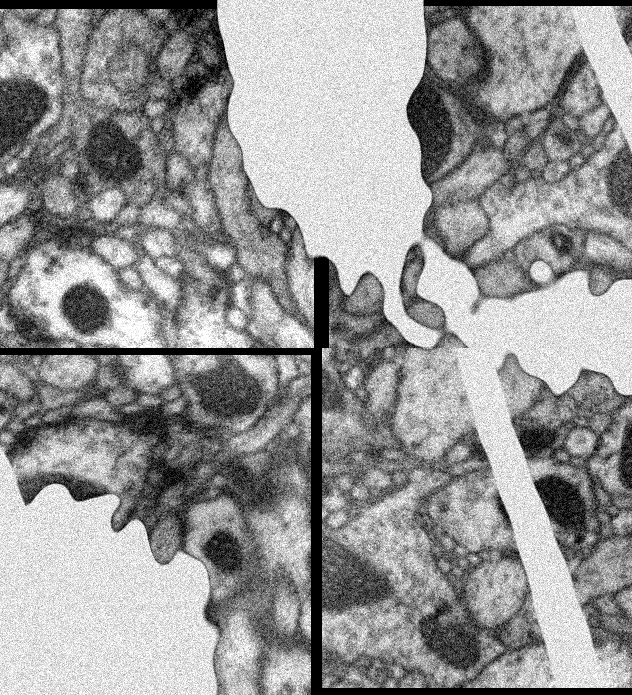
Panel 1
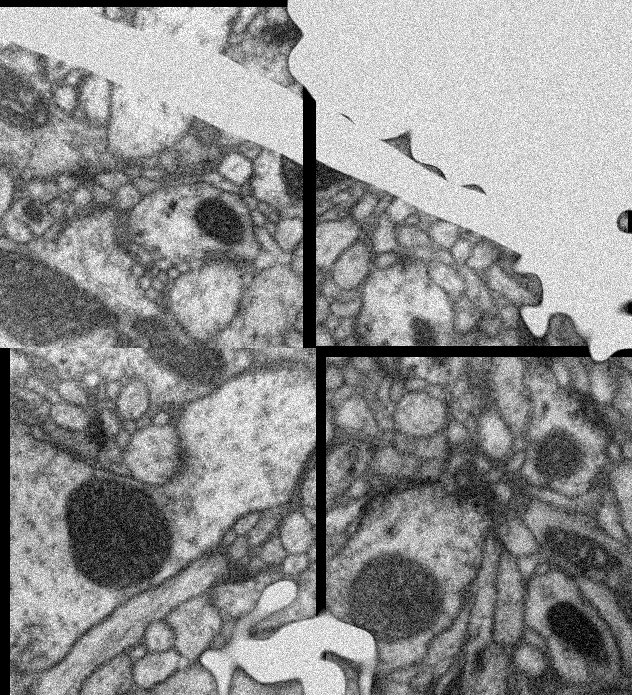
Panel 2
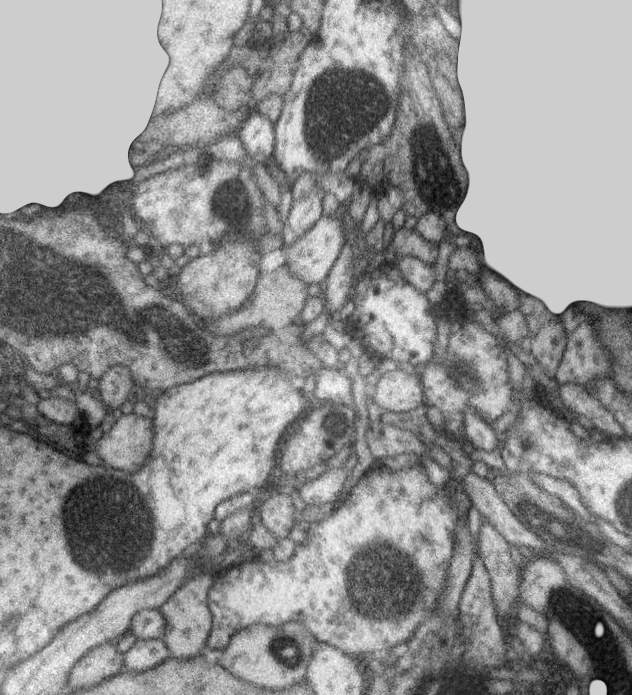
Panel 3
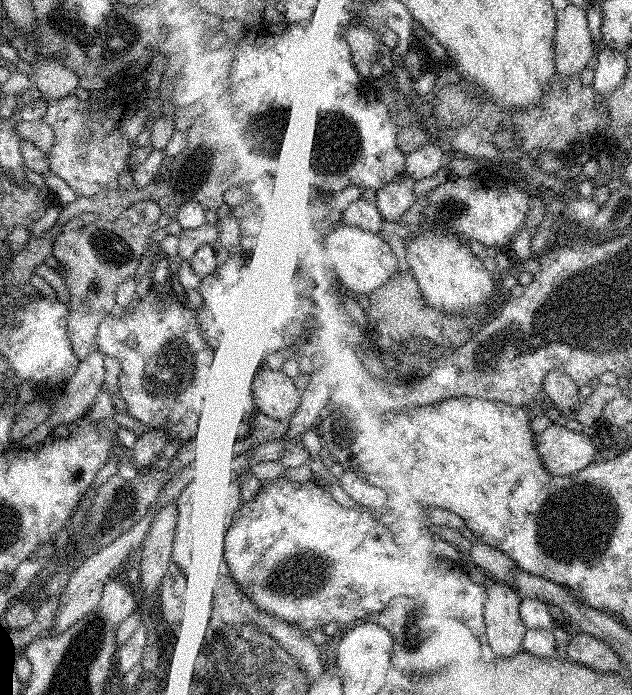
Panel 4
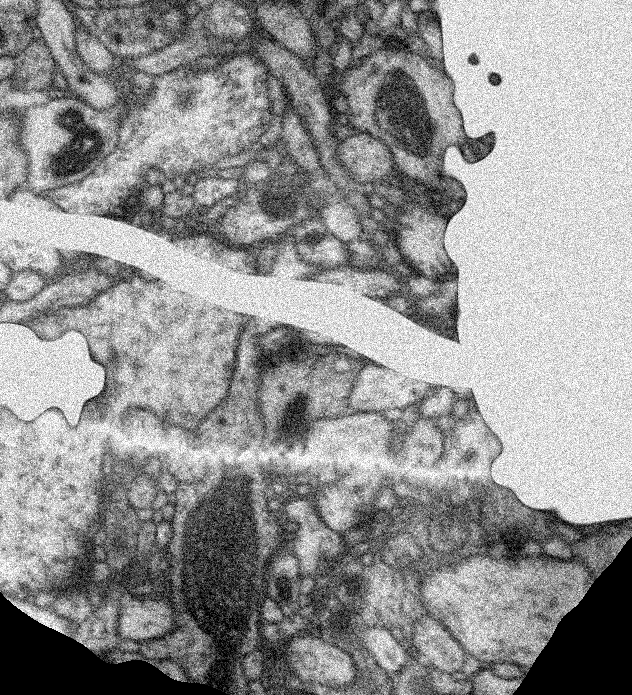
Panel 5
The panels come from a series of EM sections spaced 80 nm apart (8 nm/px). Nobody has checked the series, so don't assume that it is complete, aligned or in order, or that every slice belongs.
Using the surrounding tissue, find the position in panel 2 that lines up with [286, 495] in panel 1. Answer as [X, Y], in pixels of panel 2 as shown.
[618, 563]

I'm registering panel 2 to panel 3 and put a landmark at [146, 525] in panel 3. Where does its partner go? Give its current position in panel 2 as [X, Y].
[162, 535]

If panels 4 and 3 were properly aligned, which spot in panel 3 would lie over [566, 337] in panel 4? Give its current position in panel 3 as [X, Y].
[98, 325]

